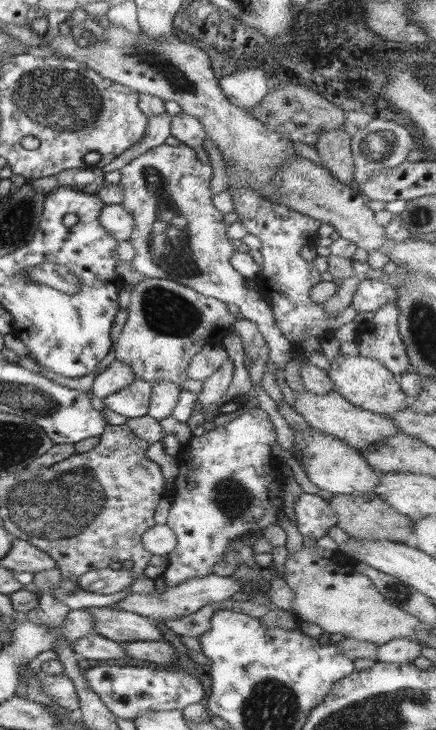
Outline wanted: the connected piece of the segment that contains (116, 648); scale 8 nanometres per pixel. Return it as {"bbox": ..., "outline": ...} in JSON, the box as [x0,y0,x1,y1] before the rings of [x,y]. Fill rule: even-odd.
{"bbox":[72,632,126,660],"outline":[[[94,632],[86,634],[84,638],[76,640],[72,644],[74,652],[78,652],[84,656],[86,660],[118,660],[118,658],[126,658],[126,651],[122,647],[122,643],[117,643],[104,636],[100,636]]]}

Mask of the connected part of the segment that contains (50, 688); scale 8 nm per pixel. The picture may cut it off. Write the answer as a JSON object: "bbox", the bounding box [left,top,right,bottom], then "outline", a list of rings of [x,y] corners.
{"bbox":[39,673,80,711],"outline":[[[42,673],[40,675],[39,684],[42,686],[43,692],[48,694],[58,706],[68,708],[70,711],[78,711],[80,708],[80,700],[76,688],[66,675],[53,675]]]}

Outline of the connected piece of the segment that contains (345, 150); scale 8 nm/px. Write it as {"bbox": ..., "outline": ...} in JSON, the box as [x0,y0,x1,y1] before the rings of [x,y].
{"bbox":[316,127,354,184],"outline":[[[343,127],[322,131],[316,141],[316,150],[322,160],[321,165],[330,170],[340,182],[352,184],[354,180],[354,162],[351,151],[353,136]]]}

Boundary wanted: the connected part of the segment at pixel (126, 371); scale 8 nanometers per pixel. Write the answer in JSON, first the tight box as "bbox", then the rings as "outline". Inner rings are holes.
{"bbox":[90,360,136,400],"outline":[[[114,360],[107,369],[96,376],[90,392],[103,400],[110,394],[115,394],[120,390],[124,390],[124,388],[128,388],[136,378],[136,374],[130,364],[126,364],[122,360]]]}

